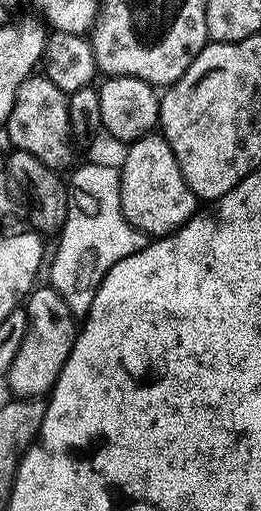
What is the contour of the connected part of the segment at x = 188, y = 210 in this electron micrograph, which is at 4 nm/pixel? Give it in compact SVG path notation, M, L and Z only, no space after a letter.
M160 133L145 135L125 151L126 160L120 163L120 205L127 221L148 237L170 235L183 227L199 210L200 200L188 189L188 181L184 181L184 173L180 173L180 165L165 137Z

